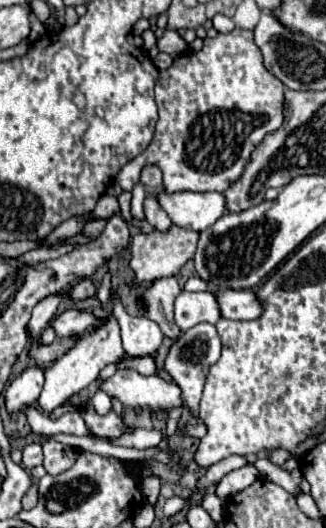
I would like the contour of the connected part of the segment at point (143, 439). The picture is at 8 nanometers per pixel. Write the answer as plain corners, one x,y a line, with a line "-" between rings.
151,413
139,415
137,417
137,429
131,435
123,435
119,439
111,439
111,443
115,445
123,445
123,447
135,447
135,449
147,449
147,447
155,447
159,445
163,439
167,439
165,435
165,425
159,429
153,421

